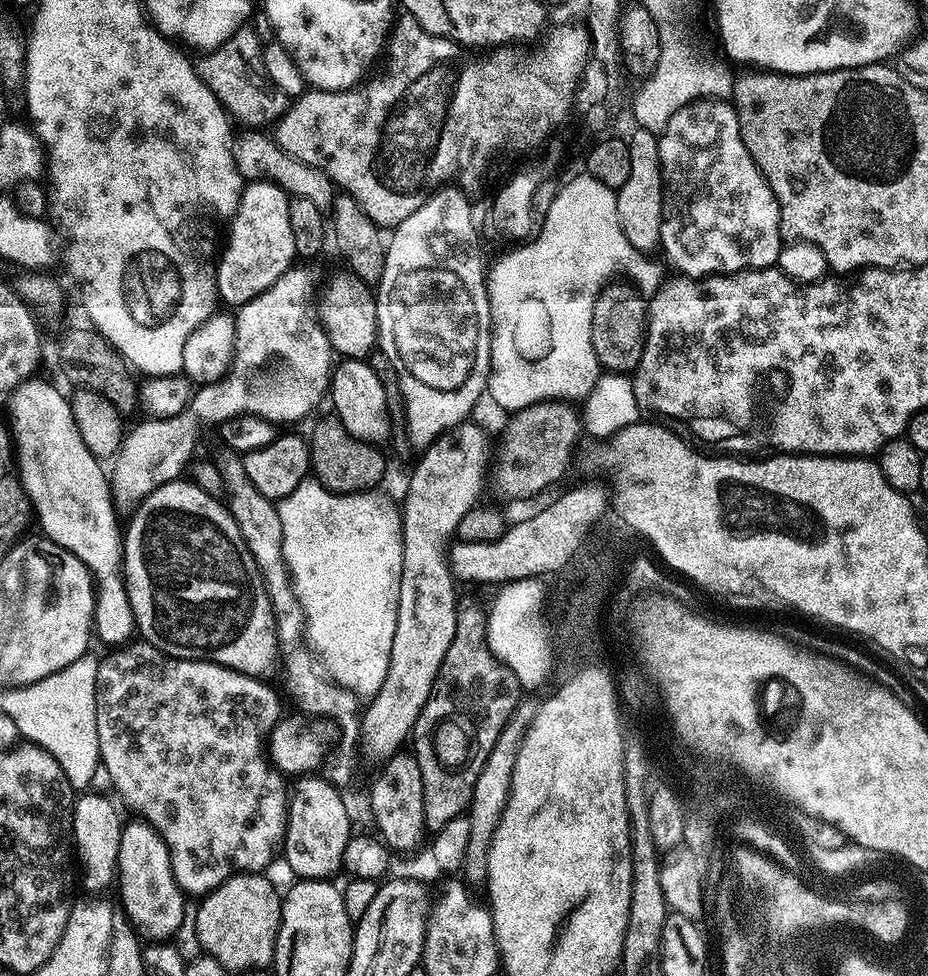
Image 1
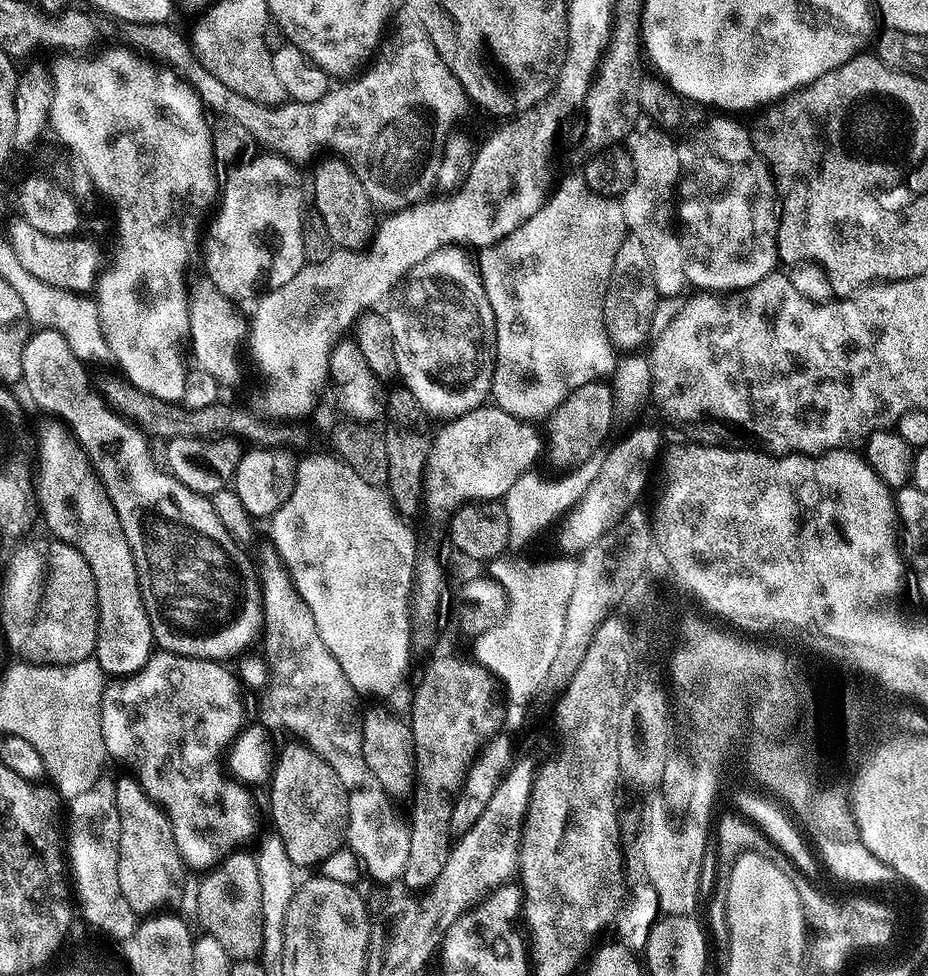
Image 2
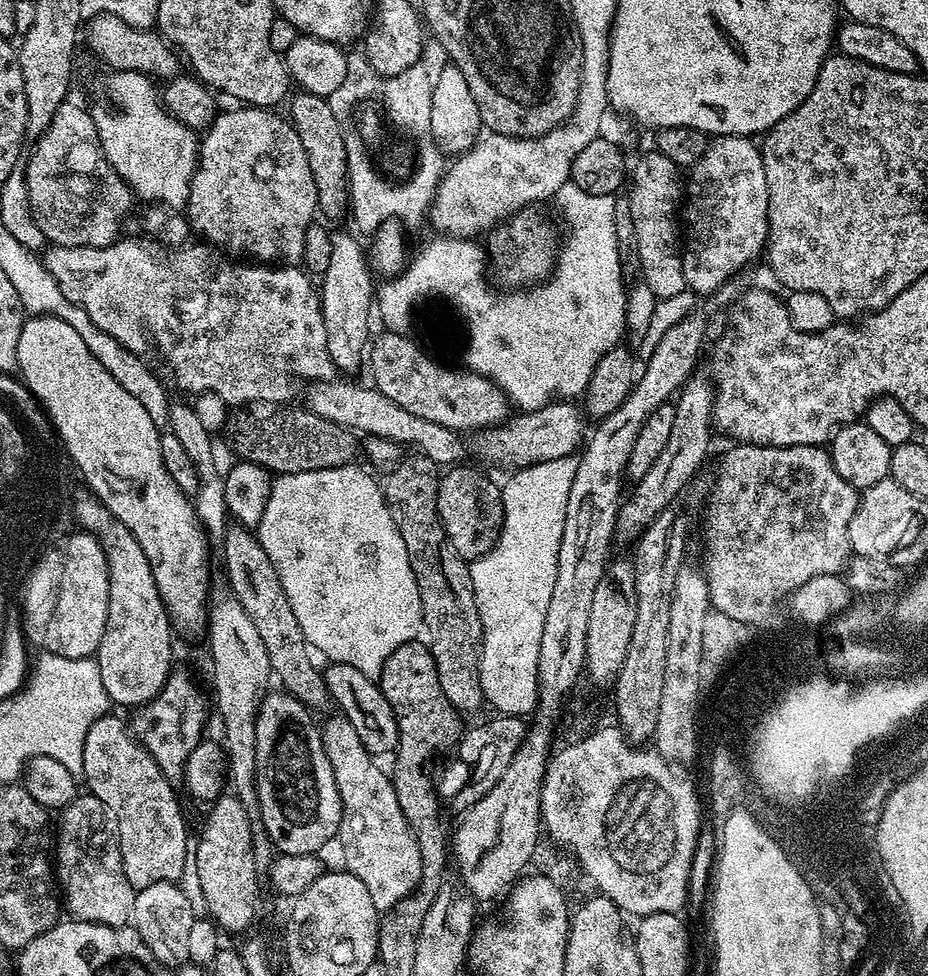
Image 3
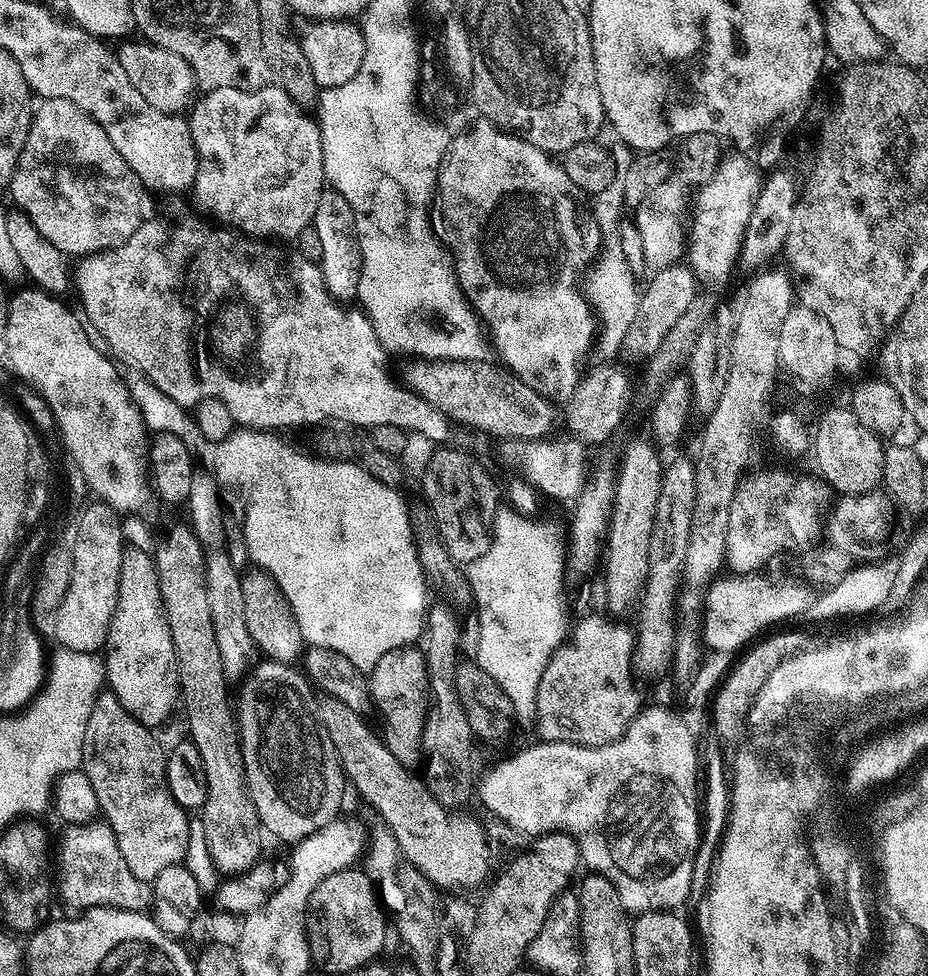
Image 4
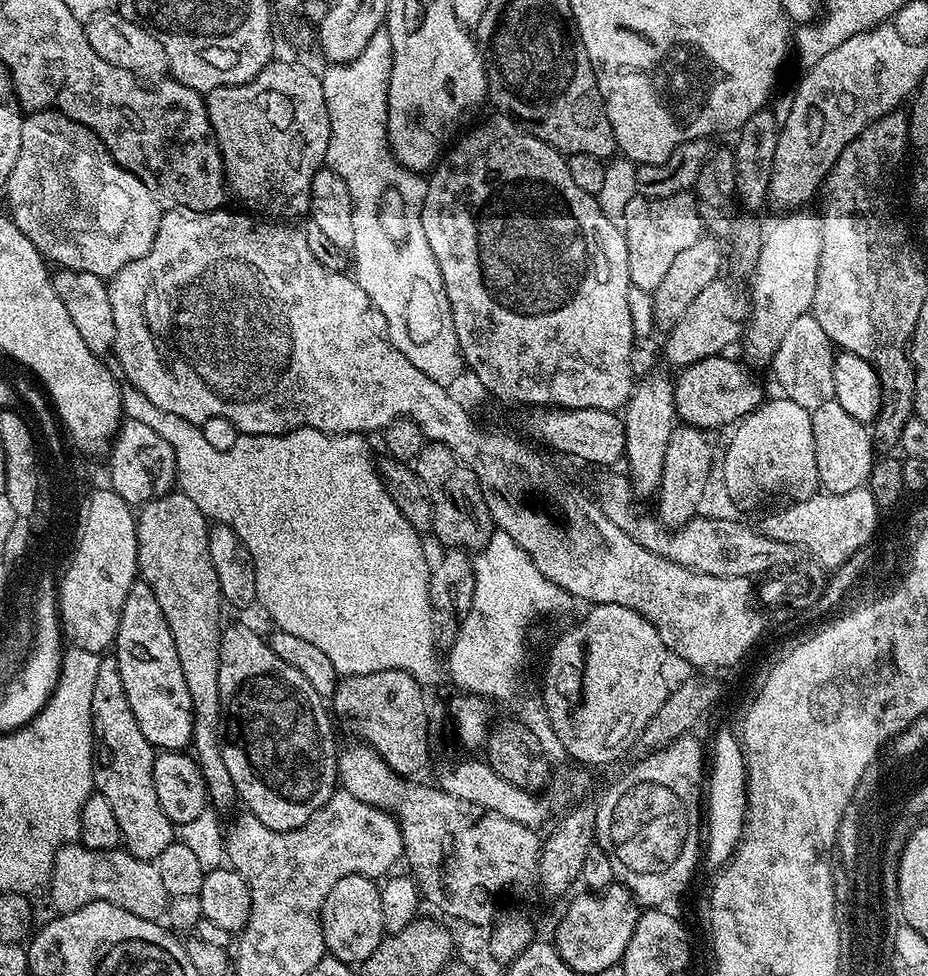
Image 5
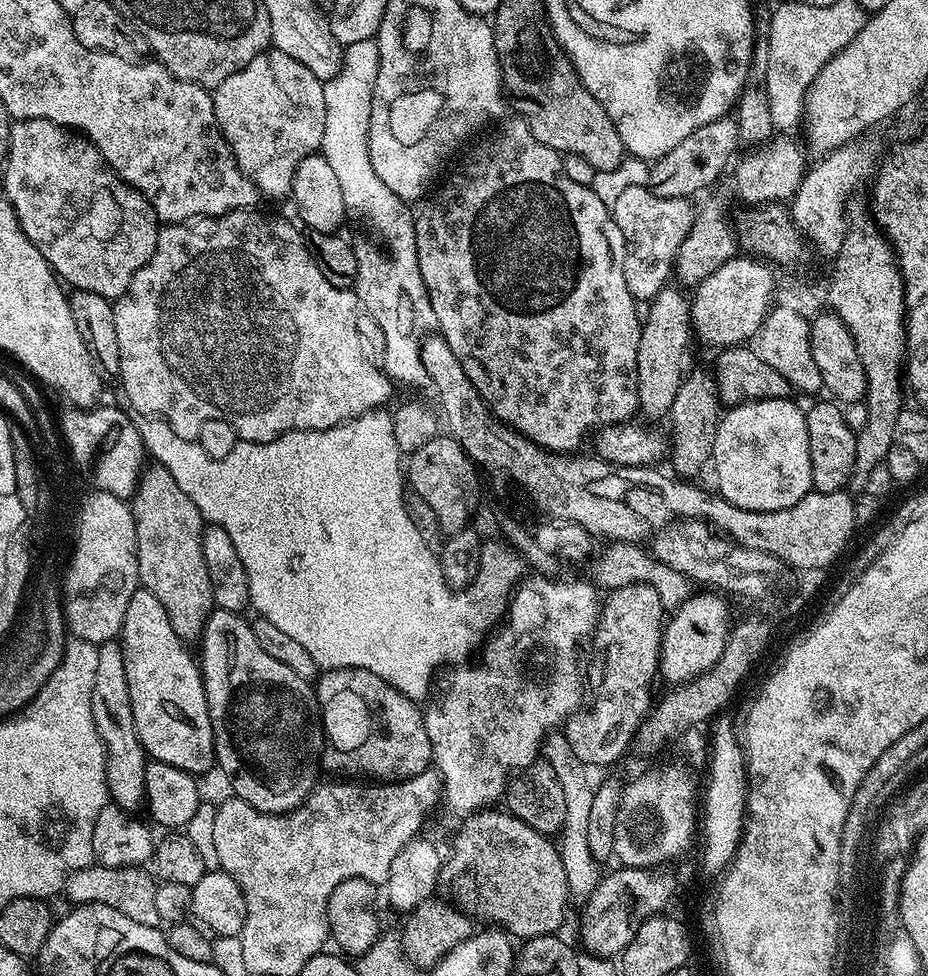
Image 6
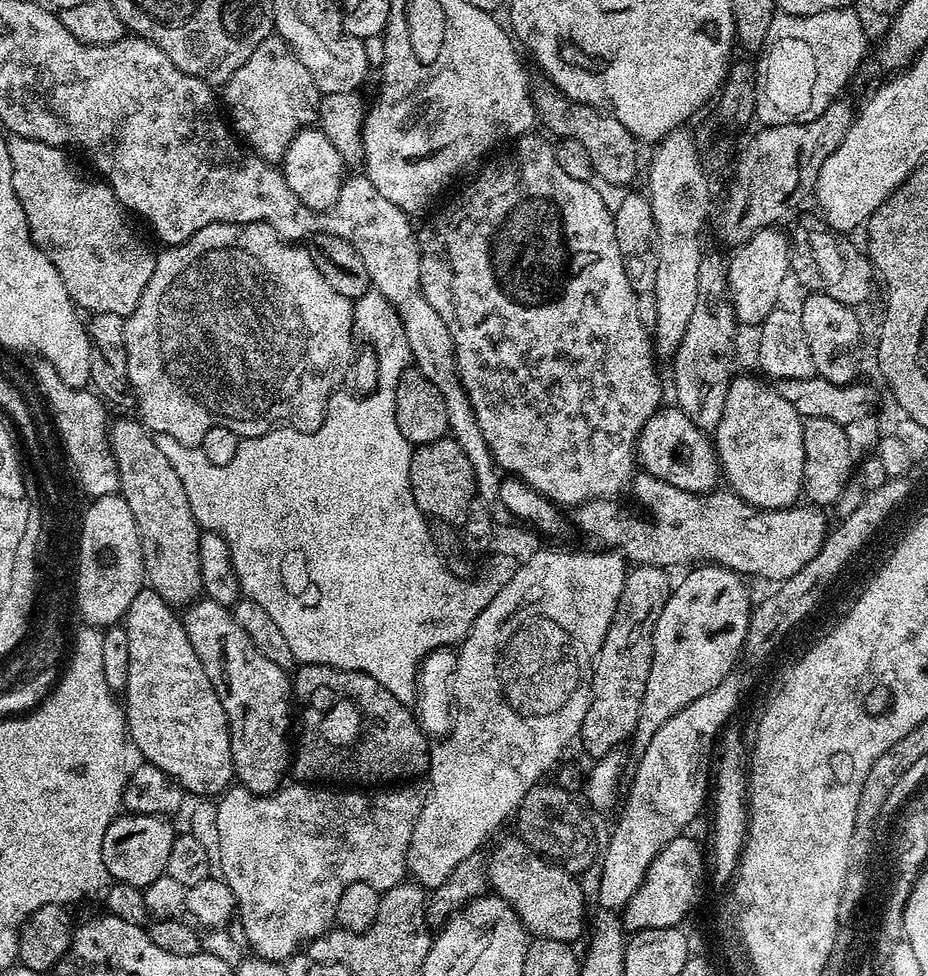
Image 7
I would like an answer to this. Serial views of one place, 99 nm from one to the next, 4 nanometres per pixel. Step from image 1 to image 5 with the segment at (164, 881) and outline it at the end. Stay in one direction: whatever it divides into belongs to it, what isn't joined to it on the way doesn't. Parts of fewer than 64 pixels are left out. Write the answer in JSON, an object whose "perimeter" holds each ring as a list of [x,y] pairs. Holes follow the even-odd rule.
{"perimeter":[[[112,654],[101,655],[98,662],[92,699],[92,734],[96,743],[92,770],[95,791],[110,802],[114,818],[118,818],[118,830],[126,851],[139,860],[155,861],[162,854],[162,850],[166,850],[166,846],[173,844],[174,825],[170,818],[166,818],[166,814],[162,814],[162,806],[158,806],[158,793],[154,790],[156,752],[152,743],[142,734],[140,723],[130,710],[130,698],[126,698],[126,686],[122,686],[122,674],[118,674],[118,662]]]}

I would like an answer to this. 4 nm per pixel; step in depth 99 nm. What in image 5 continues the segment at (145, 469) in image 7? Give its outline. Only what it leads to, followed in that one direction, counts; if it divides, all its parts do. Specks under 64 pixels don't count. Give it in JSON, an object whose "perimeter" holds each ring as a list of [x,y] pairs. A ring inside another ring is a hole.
{"perimeter":[[[173,490],[153,496],[139,509],[136,518],[136,567],[139,579],[154,590],[154,598],[158,598],[158,606],[162,606],[162,614],[166,618],[166,626],[170,626],[194,714],[190,748],[204,775],[209,801],[223,810],[232,803],[235,805],[238,797],[230,770],[226,770],[226,762],[222,758],[222,713],[218,694],[222,599],[208,545],[209,527],[208,517],[194,506],[194,502],[190,502],[190,498],[186,498],[184,492]]]}

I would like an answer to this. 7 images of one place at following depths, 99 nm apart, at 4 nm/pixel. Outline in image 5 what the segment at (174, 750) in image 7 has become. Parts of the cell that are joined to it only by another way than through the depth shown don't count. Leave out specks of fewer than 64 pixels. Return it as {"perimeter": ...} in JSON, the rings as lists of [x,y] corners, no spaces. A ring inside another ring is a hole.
{"perimeter":[[[137,582],[126,594],[114,655],[118,674],[122,674],[122,686],[126,686],[126,698],[130,698],[130,710],[153,749],[187,749],[194,730],[190,690],[186,690],[186,678],[178,663],[170,626],[166,626],[162,606],[158,606],[158,598],[154,598],[154,590],[148,584]]]}

